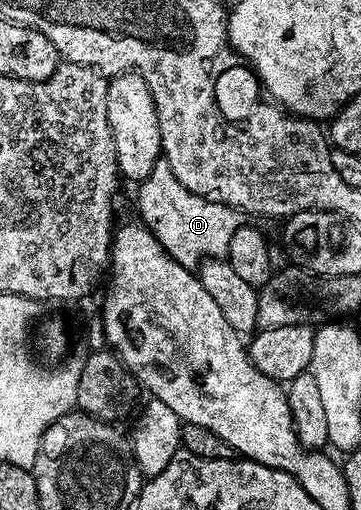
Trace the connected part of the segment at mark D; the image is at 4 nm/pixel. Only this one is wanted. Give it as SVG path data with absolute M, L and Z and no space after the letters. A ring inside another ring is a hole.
M159 157L153 171L140 181L137 192L137 210L140 223L146 225L179 265L196 269L204 259L226 257L233 234L244 227L244 213L223 203L209 202L185 189L173 174L169 162Z

